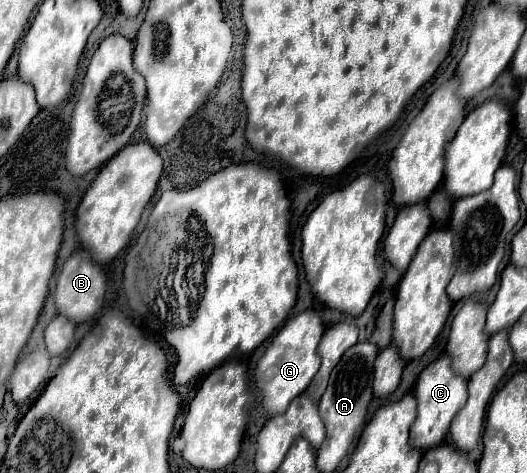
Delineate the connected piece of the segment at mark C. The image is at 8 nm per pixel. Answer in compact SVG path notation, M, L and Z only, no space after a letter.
M443 355L421 371L417 385L413 389L413 395L417 399L417 421L413 423L409 445L415 445L417 449L431 449L441 445L441 441L449 431L451 419L467 401L467 379L453 373L449 357Z

